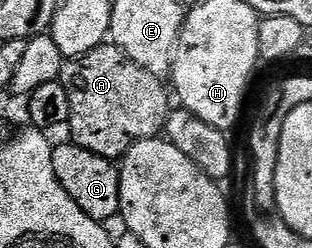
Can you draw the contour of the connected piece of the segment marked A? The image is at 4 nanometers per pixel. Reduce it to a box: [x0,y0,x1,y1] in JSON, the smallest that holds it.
[60,43,172,159]

